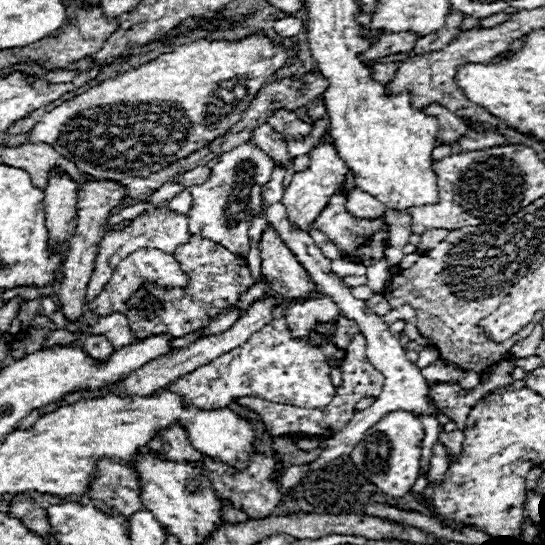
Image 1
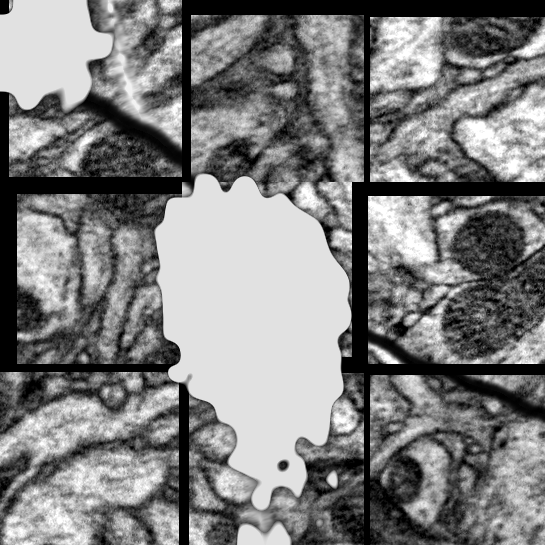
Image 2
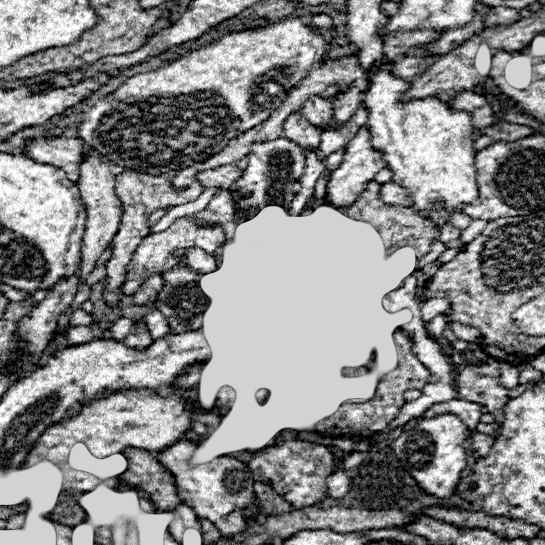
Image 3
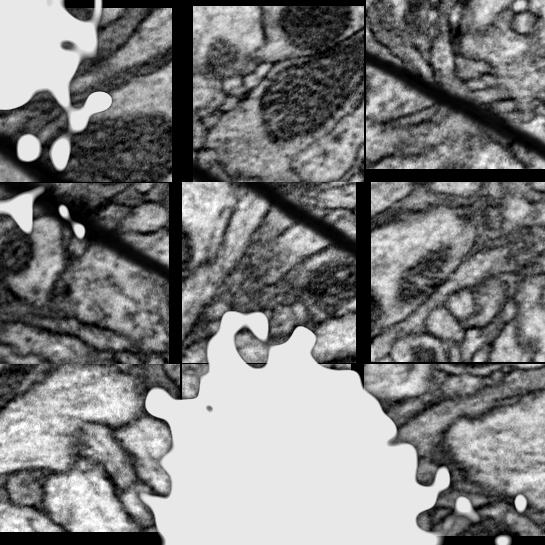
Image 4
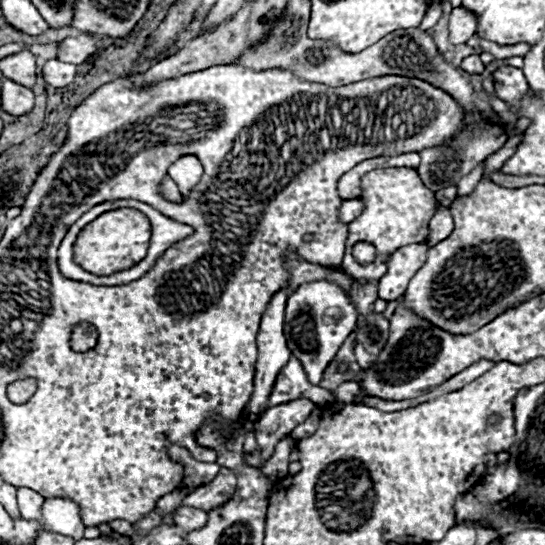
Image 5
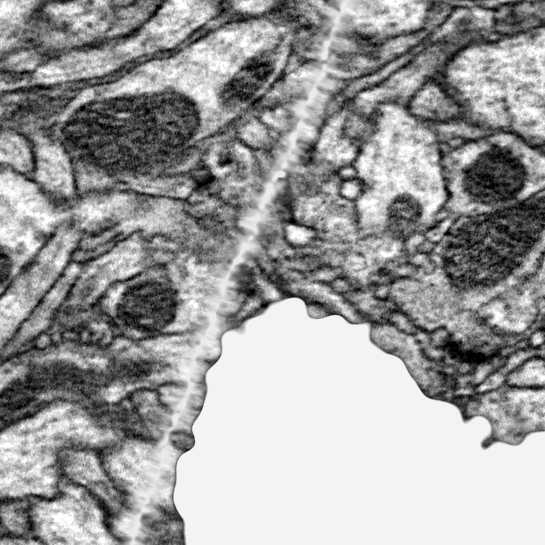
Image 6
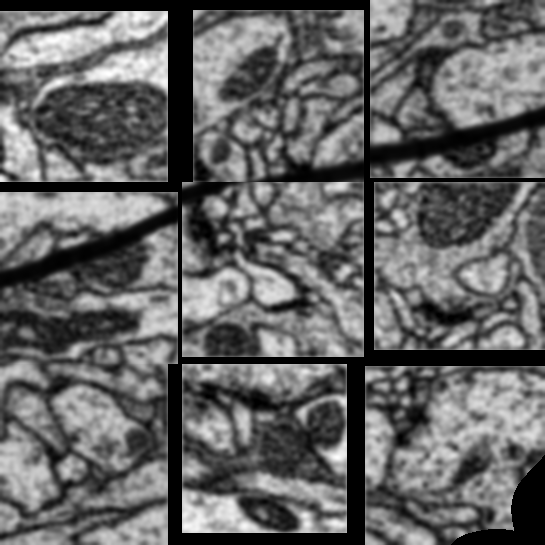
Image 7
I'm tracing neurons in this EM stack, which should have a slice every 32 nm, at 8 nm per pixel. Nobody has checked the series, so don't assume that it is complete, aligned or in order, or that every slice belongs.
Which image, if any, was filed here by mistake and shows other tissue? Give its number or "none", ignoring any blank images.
5

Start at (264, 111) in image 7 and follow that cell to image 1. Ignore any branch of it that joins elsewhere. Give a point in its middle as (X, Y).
(288, 124)

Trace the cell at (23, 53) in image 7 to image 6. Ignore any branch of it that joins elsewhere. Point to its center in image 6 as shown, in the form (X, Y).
(185, 9)

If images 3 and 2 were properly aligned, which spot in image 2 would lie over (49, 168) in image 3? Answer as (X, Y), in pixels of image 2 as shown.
(47, 216)

